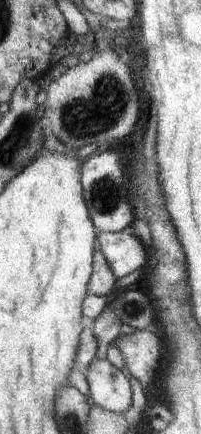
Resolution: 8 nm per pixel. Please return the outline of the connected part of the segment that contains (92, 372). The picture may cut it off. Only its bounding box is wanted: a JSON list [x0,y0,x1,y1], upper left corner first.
[86,358,132,415]

